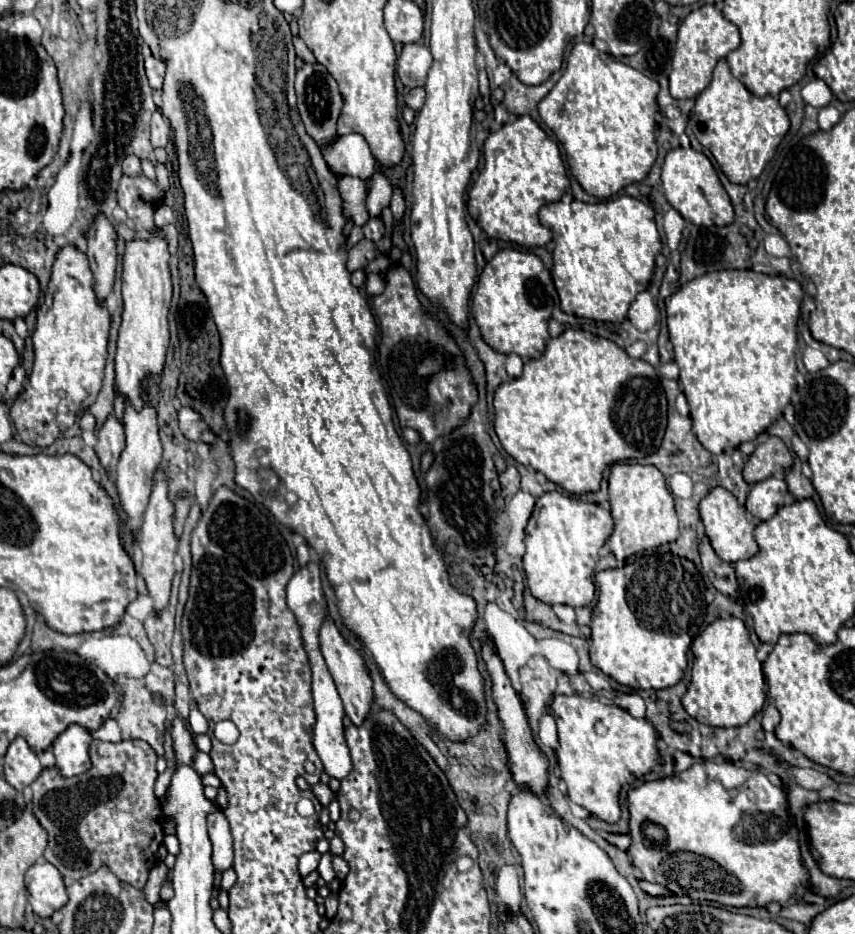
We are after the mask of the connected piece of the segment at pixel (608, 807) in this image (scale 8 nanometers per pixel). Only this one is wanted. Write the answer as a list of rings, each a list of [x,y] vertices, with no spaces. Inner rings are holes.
[[[556,694],[550,704],[558,724],[558,768],[568,786],[572,802],[586,808],[590,814],[606,822],[618,822],[620,806],[618,792],[630,782],[630,776],[642,776],[656,764],[656,730],[644,718],[634,718],[616,704],[604,704],[578,694]]]

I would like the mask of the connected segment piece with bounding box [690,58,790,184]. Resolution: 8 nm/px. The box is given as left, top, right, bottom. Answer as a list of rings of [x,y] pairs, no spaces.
[[[722,58],[714,68],[710,86],[696,98],[690,128],[698,142],[712,152],[730,182],[748,184],[748,180],[762,174],[764,166],[774,156],[778,144],[790,128],[790,120],[774,96],[756,98],[748,92],[744,84],[730,74],[728,62]]]

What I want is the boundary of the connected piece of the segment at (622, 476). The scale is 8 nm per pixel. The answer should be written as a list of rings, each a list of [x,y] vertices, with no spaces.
[[[616,462],[610,466],[608,484],[610,484],[614,532],[606,545],[618,560],[627,560],[632,555],[653,550],[660,544],[678,538],[678,516],[674,510],[674,498],[658,468]]]

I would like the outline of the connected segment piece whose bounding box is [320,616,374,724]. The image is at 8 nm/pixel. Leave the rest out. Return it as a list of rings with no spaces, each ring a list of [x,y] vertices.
[[[328,616],[320,628],[320,652],[326,660],[326,666],[328,666],[328,672],[330,676],[334,678],[334,684],[338,688],[338,694],[344,702],[344,710],[346,714],[350,716],[350,720],[354,724],[362,724],[362,720],[366,718],[370,706],[372,706],[372,678],[370,678],[370,672],[364,664],[364,658],[362,654],[342,636],[342,632],[336,628],[334,620]]]

